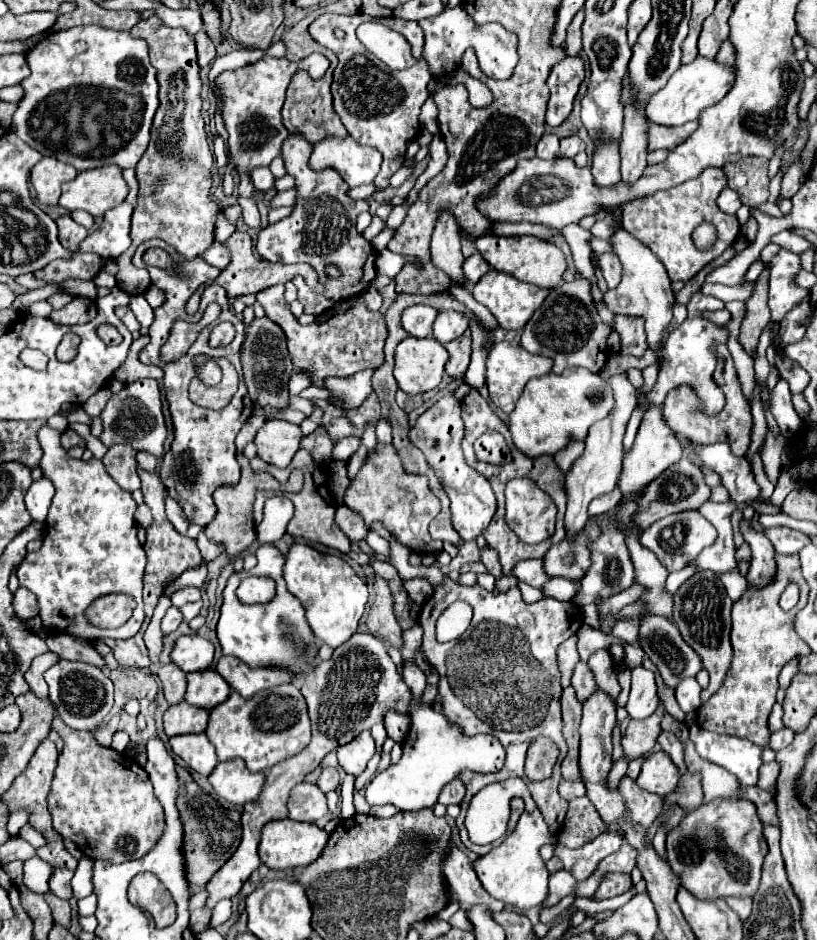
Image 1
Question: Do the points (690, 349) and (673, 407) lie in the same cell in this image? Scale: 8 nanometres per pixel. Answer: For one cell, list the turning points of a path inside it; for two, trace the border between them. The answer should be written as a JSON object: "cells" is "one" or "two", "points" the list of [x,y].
{"cells":"two","points":[[663,404],[666,395],[672,389],[678,388],[680,385],[687,385],[696,394],[702,408]]}

